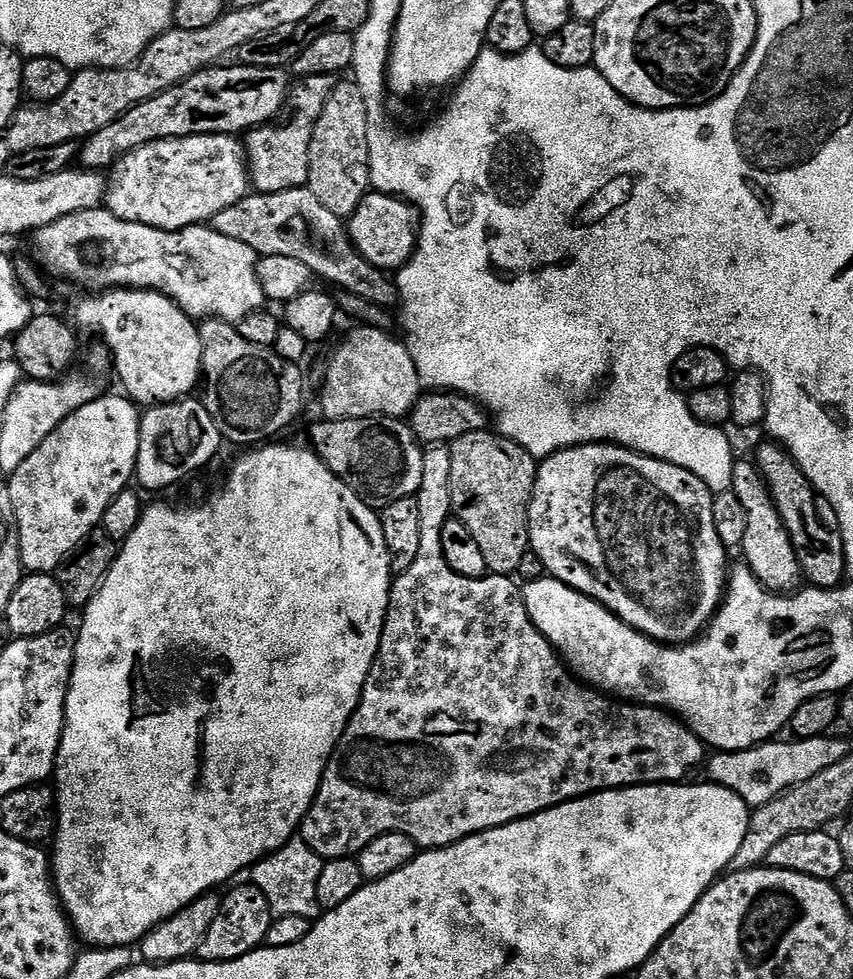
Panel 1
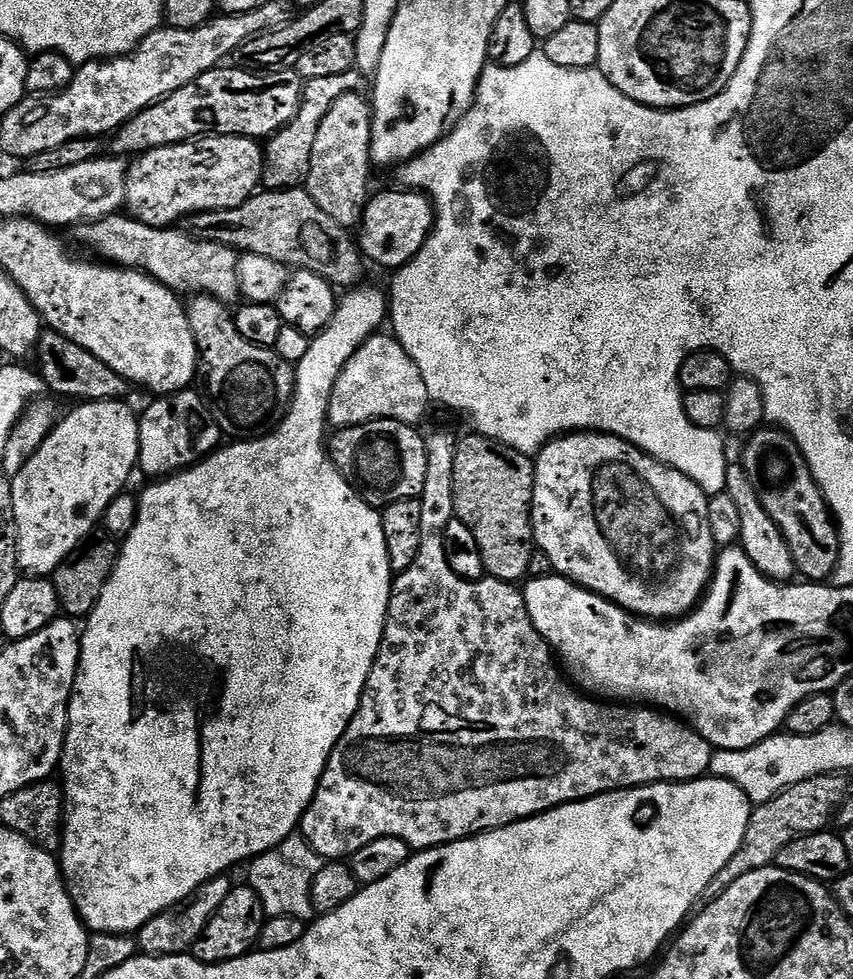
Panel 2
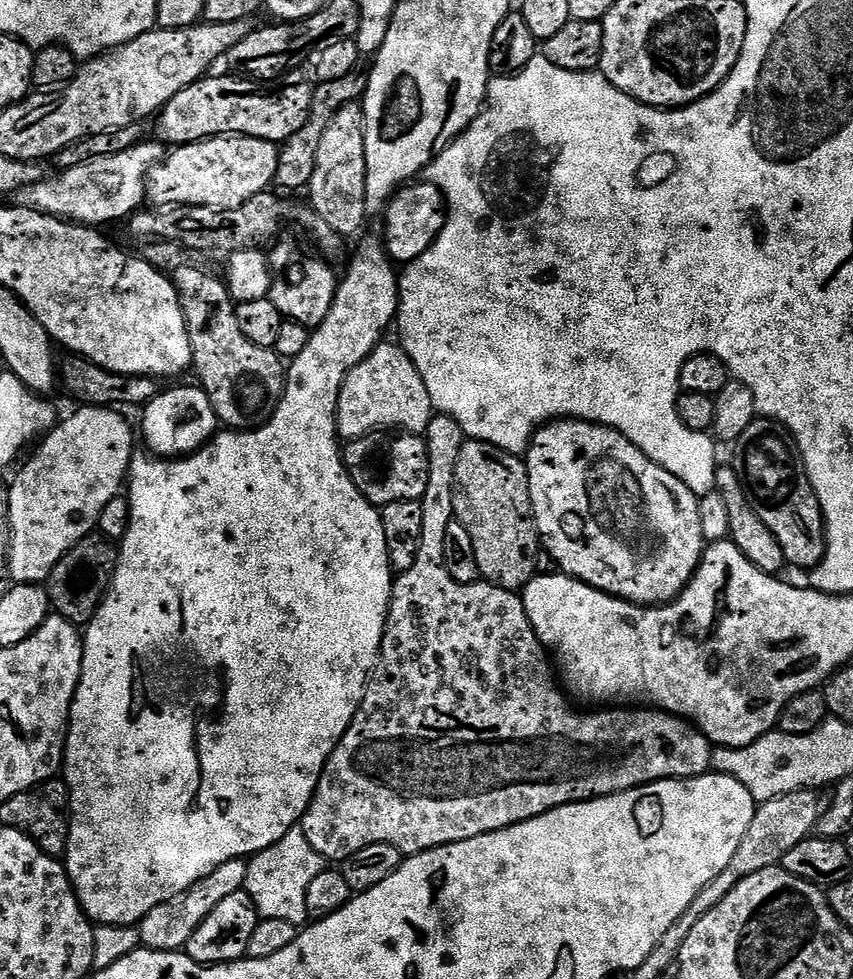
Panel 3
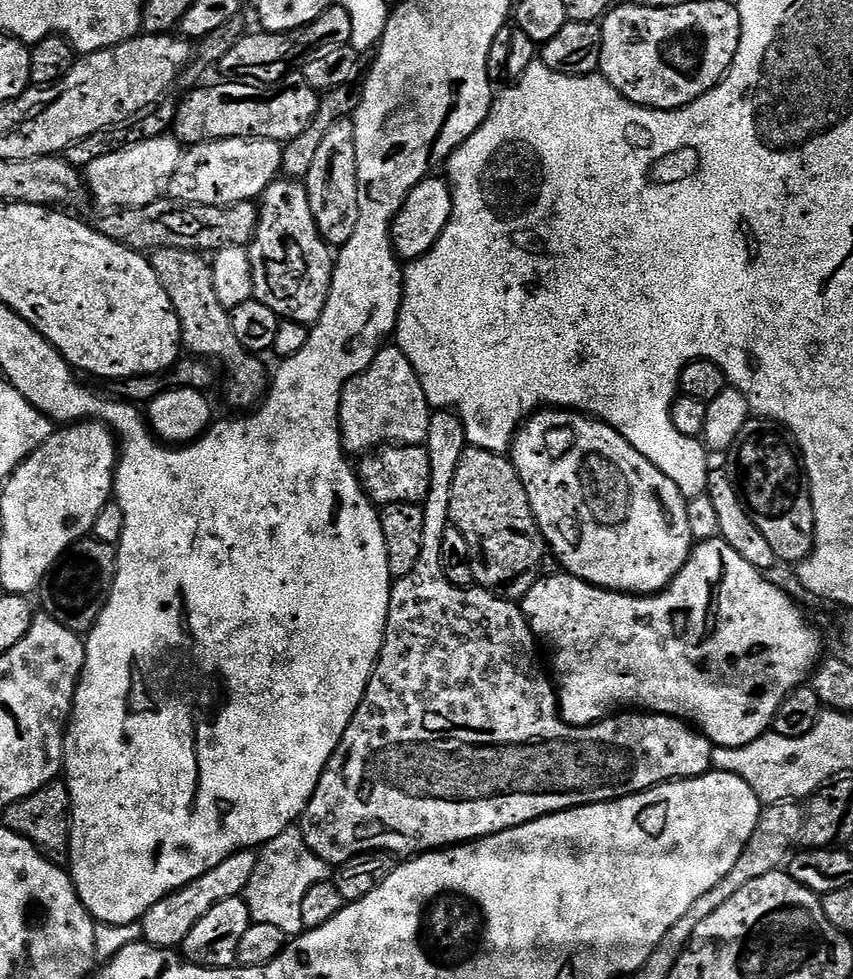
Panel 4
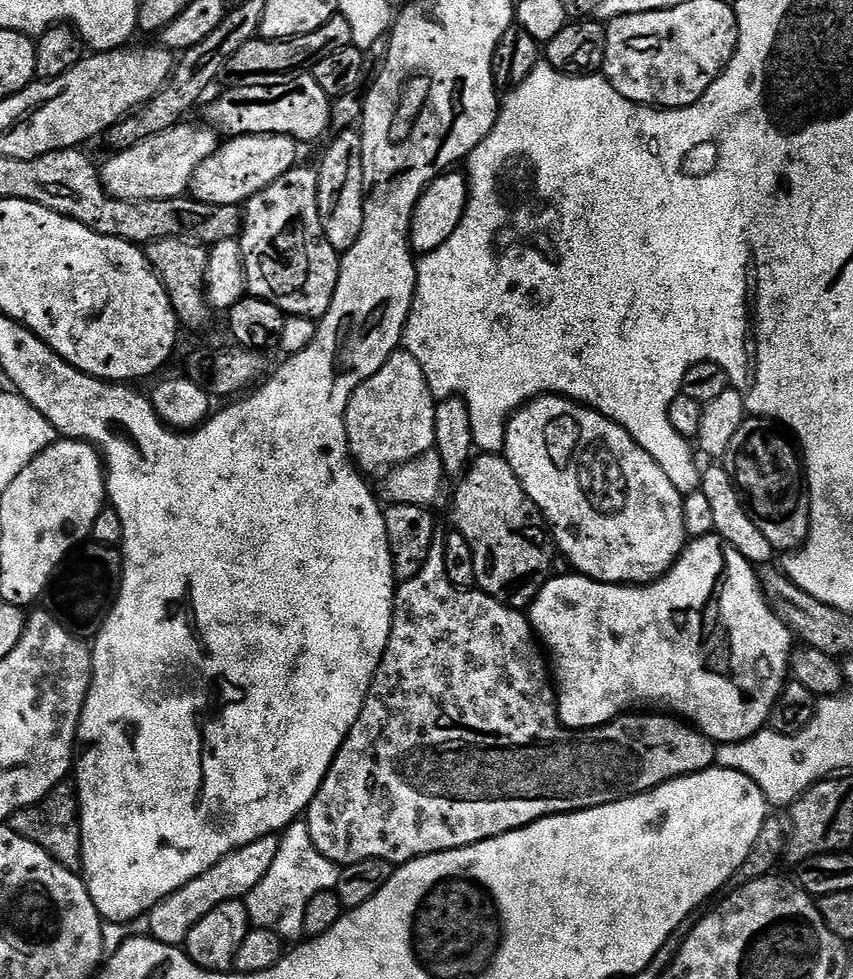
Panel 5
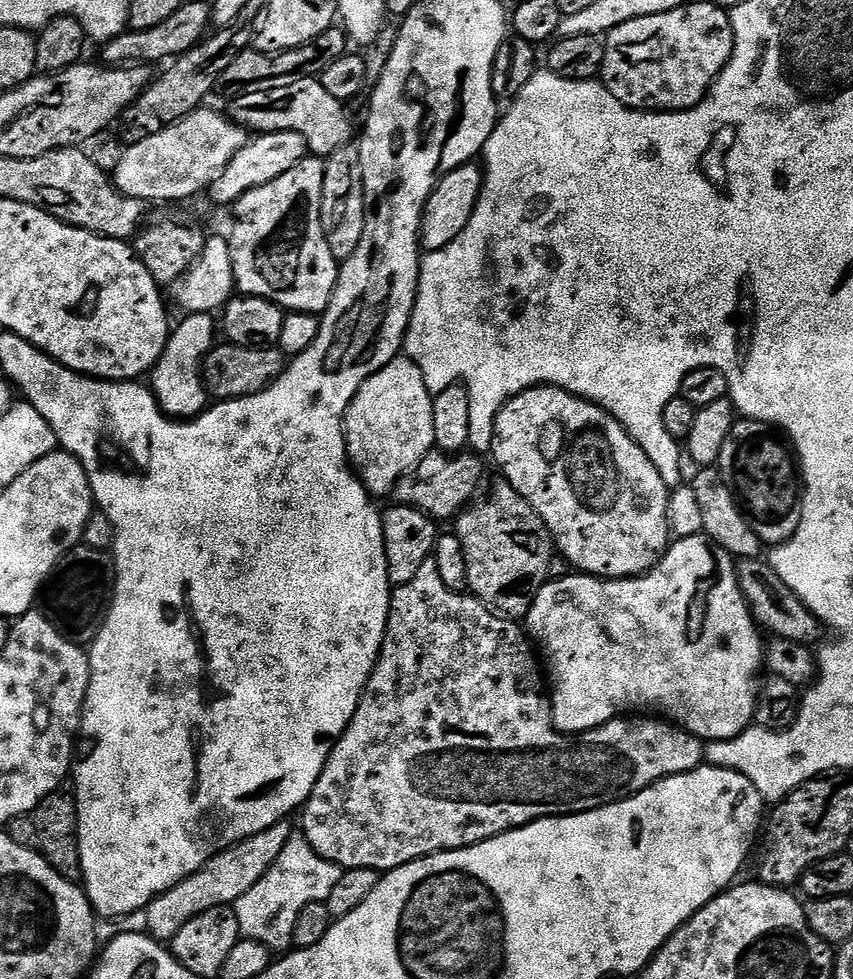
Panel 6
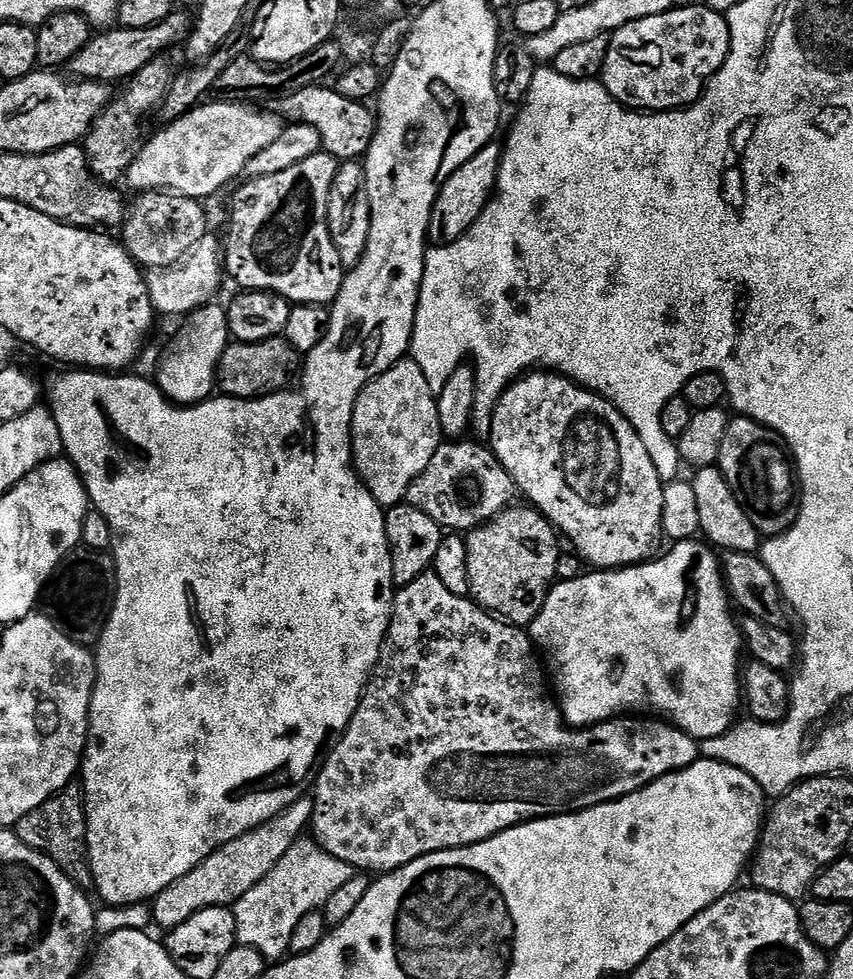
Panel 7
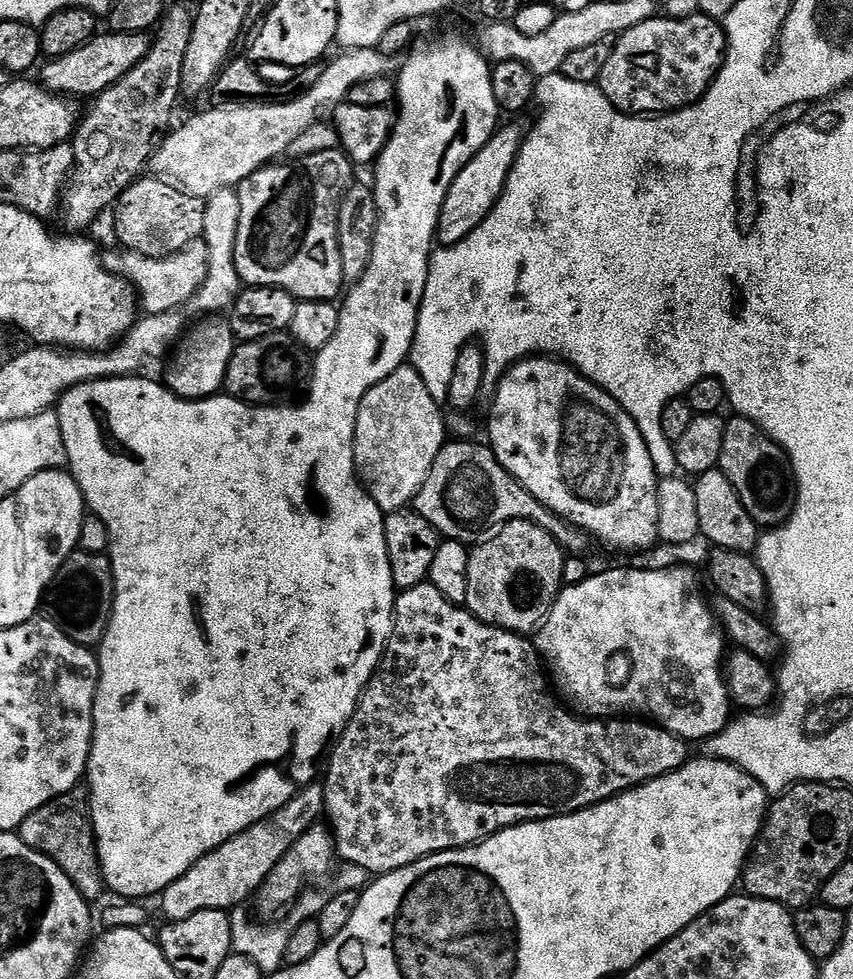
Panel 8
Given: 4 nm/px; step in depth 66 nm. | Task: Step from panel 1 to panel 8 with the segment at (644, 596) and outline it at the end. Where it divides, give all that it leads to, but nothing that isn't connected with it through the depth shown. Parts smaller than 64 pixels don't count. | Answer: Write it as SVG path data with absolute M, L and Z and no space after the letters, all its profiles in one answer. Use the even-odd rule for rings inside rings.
M543 354L512 365L495 385L488 437L503 468L542 506L614 551L646 551L658 544L658 490L660 480L646 442L630 414L613 396L590 382L571 364Z

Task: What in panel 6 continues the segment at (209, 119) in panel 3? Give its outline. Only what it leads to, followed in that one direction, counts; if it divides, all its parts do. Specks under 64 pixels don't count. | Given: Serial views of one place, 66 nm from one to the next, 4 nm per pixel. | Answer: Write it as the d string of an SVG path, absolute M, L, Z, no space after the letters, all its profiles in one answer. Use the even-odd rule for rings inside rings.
M297 76L287 82L277 82L273 88L263 88L257 92L247 92L235 97L226 108L227 115L241 128L253 133L297 132L304 136L311 155L327 158L342 146L353 143L352 116L347 112L345 101L334 98L322 86L319 78Z

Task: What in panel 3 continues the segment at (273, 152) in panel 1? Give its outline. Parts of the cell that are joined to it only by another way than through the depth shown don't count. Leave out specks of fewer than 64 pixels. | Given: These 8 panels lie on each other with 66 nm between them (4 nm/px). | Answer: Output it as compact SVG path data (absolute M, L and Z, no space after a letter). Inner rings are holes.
M360 70L346 74L346 78L337 78L334 82L322 82L315 85L312 94L312 116L306 118L306 124L302 126L302 130L298 130L298 134L285 140L280 148L275 178L277 185L281 184L284 188L307 189L310 178L314 178L314 158L318 158L318 145L322 142L322 134L326 126L330 126L330 118L334 118L334 114L338 114L342 106L357 103L367 88L367 75ZM317 120L320 121L316 124Z

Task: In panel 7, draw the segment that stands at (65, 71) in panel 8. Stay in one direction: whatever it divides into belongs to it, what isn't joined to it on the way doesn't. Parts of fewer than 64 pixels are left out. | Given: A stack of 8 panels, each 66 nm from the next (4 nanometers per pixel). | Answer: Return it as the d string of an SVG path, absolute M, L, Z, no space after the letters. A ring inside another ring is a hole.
M177 10L170 14L170 18L158 22L158 26L146 26L146 30L109 27L93 35L86 50L82 50L82 54L74 57L70 65L71 75L82 80L99 80L100 83L109 86L115 85L115 80L127 82L134 74L138 74L138 70L142 70L142 66L163 57L167 48L172 48L175 44L183 45L187 41L193 23L191 15L187 16L183 10Z

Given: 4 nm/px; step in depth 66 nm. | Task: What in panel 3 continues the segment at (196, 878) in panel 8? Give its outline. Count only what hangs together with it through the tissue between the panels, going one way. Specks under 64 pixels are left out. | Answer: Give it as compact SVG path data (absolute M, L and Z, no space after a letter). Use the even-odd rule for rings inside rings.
M244 860L222 862L218 870L194 882L194 886L190 886L182 894L154 906L154 910L150 910L150 914L146 914L139 922L141 945L155 952L179 952L187 949L194 930L202 926L206 914L210 914L210 910L214 910L218 902L223 902L230 894L243 889L247 878L247 868L248 865Z

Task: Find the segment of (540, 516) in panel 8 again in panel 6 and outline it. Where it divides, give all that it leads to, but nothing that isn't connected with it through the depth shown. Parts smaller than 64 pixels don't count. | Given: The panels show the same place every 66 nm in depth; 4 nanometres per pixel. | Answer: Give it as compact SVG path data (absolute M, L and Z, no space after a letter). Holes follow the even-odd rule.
M439 450L428 452L413 472L396 483L395 503L422 510L437 522L451 521L477 499L476 491L484 480L484 464L480 460L483 459L476 454L452 455Z

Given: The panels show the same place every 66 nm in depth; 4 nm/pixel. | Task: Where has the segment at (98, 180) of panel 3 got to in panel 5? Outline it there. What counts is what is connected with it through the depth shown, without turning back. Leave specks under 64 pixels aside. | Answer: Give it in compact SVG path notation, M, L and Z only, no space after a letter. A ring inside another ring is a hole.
M188 123L175 124L162 134L154 134L154 138L146 138L146 142L138 142L138 146L130 146L130 150L109 155L109 160L102 164L105 192L116 200L174 200L183 197L191 189L194 170L198 170L198 166L202 166L202 162L206 162L218 147L217 133L211 127L195 128Z

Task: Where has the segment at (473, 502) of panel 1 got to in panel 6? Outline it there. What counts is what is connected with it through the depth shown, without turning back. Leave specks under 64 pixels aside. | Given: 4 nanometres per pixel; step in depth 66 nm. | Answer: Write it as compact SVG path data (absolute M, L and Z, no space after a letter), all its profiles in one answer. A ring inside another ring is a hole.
M499 482L492 488L492 493L483 500L477 499L475 503L464 509L455 517L455 535L460 537L462 550L466 554L466 574L468 575L468 588L471 595L477 600L483 600L489 608L508 618L524 618L532 608L534 598L542 590L542 586L550 579L550 560L554 555L554 541L552 531L548 524L518 494L507 482Z

